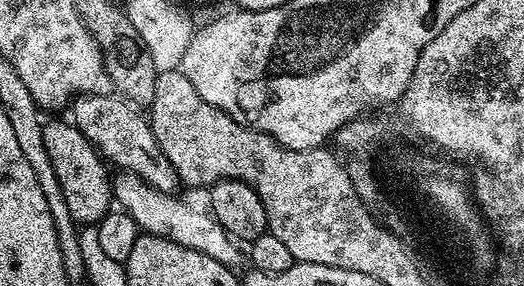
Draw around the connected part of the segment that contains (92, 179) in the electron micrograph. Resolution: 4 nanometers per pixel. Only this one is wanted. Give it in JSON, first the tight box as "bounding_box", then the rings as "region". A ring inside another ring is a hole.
{"bounding_box":[41,120,115,224],"region":[[[65,120],[65,122],[46,121],[42,125],[41,131],[43,132],[43,144],[47,144],[47,156],[51,156],[51,168],[55,168],[55,176],[59,180],[59,188],[61,189],[60,201],[65,201],[65,206],[69,209],[70,216],[79,222],[78,224],[100,223],[101,219],[110,213],[115,199],[111,185],[111,174],[105,171],[106,163],[103,161],[97,147],[92,146],[83,136],[83,132],[79,132],[72,121],[69,120]]]}

